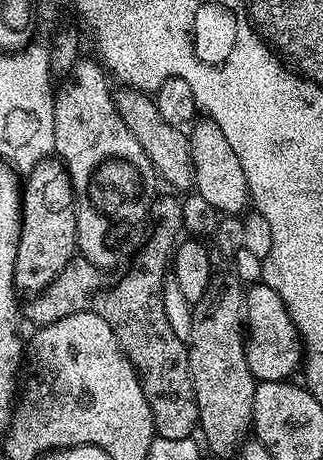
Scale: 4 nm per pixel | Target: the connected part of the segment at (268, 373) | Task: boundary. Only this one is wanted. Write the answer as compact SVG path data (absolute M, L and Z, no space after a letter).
M264 282L253 284L246 292L246 360L248 369L252 369L258 383L281 383L289 380L294 370L304 363L302 336L284 301L280 301L280 293Z

